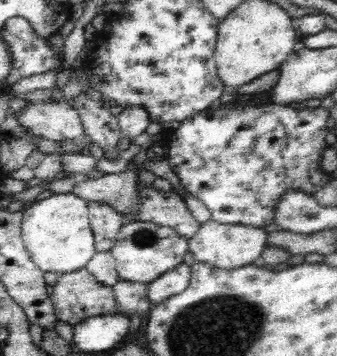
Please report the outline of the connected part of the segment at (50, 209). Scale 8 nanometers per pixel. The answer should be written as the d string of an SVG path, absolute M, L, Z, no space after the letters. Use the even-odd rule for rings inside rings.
M53 194L36 203L28 203L22 210L22 239L25 248L33 262L45 272L56 272L58 275L65 275L75 272L86 266L91 257L97 252L95 246L94 232L89 219L89 205L86 200L75 194Z

